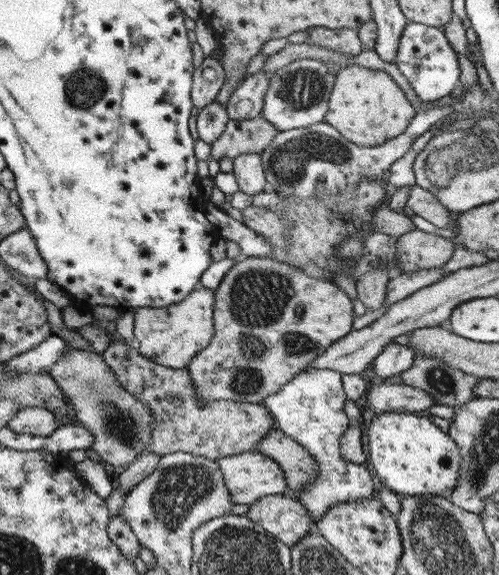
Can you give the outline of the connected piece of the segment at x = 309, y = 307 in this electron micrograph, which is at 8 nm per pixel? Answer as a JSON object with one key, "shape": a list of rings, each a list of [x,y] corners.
{"shape":[[[241,257],[237,259],[237,262],[230,269],[231,270],[225,274],[223,280],[221,280],[221,284],[219,284],[217,289],[214,290],[214,333],[212,334],[213,338],[211,343],[188,363],[186,369],[189,371],[196,394],[198,394],[198,397],[200,398],[200,402],[231,400],[233,402],[257,404],[261,403],[262,400],[267,398],[270,394],[279,392],[284,384],[287,384],[294,376],[301,373],[302,370],[304,370],[308,364],[314,362],[319,355],[323,355],[333,342],[337,342],[340,338],[343,338],[346,334],[349,334],[349,332],[352,331],[353,319],[355,317],[353,303],[348,297],[348,294],[334,283],[325,282],[325,280],[319,280],[319,278],[312,278],[307,275],[306,272],[303,272],[303,270],[299,270],[299,267],[275,259],[267,257]]]}

